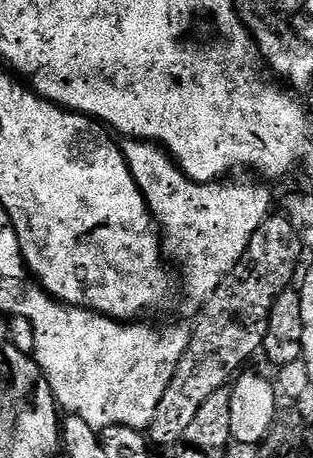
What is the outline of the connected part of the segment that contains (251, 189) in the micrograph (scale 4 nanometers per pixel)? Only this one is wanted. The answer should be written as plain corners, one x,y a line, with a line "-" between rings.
187,178
189,186
185,184
179,184
179,180
173,180
171,182
177,182
177,190
167,190
165,194
159,194
157,196
157,204
163,208
163,212
159,214
159,218
155,221
156,227
159,229
159,235
163,241
163,252
166,257
175,259
181,263
181,276
185,279
185,292
191,299
197,300
196,302
204,302
209,299
209,296
219,286
219,282
223,282
223,278
228,274
229,270
239,262
239,258
243,258
243,250
247,250
247,242
251,238
251,234
255,234
257,227
265,221
266,216
270,215
271,208
269,208
269,192
264,188
266,185
261,184
225,184
229,182
214,182
211,184
200,184
195,182
191,178

